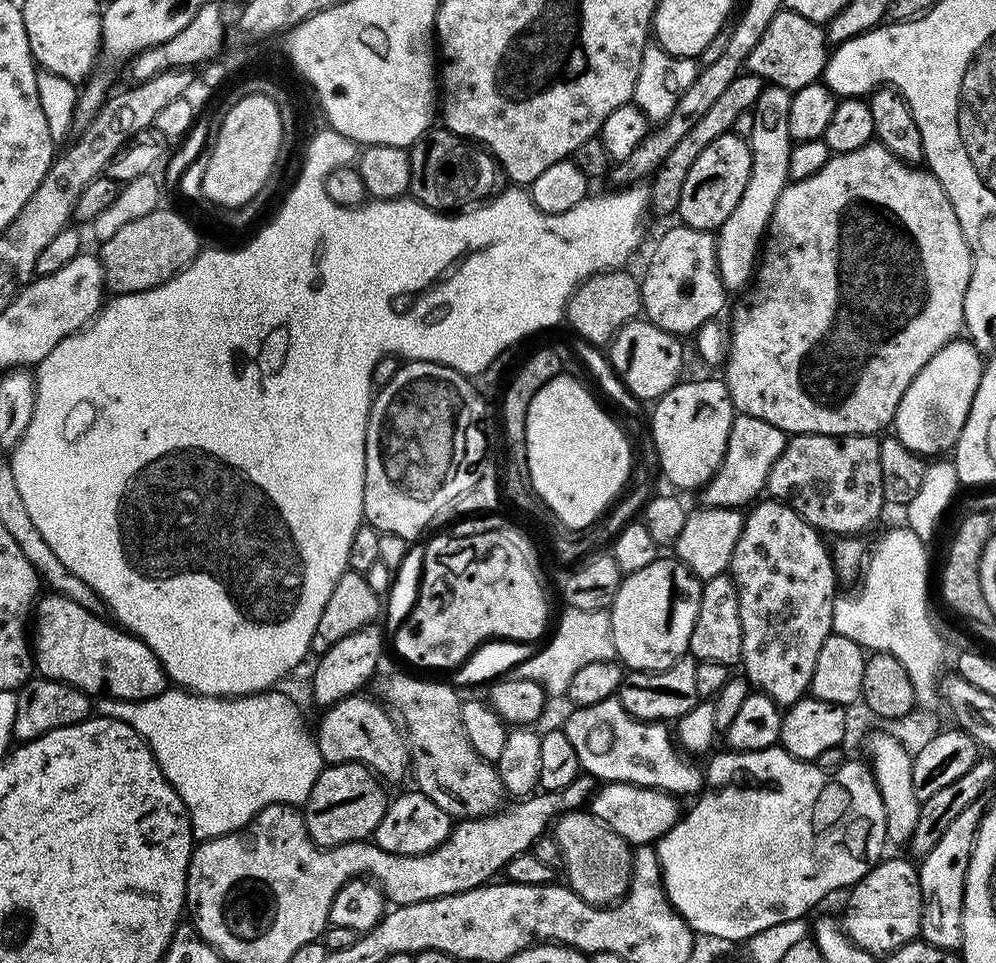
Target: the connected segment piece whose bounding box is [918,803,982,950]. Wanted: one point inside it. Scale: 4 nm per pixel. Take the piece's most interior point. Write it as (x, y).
(942, 872)

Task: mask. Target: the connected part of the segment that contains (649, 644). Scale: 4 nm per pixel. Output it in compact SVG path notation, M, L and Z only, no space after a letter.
M657 558L650 562L650 566L642 566L642 570L627 573L620 581L618 594L610 609L615 659L625 669L634 672L661 672L689 655L690 634L694 630L694 618L698 618L701 583L681 560L675 558Z

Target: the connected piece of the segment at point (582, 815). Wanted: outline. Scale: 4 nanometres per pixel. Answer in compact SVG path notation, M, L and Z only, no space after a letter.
M590 810L563 812L562 815L556 817L554 839L562 850L562 858L564 859L562 872L563 875L568 875L567 887L576 892L578 898L582 898L587 904L611 906L628 893L628 887L632 881L633 845L626 843L618 834L614 834L614 830L610 830L610 826L603 824Z

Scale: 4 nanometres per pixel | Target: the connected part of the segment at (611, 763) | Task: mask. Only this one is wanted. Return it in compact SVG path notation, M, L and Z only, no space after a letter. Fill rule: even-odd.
M619 699L576 708L562 724L578 754L581 769L600 782L626 782L643 788L657 788L677 798L691 797L702 788L702 772L674 743L673 733L664 722L635 720ZM692 792L692 793L691 793Z

